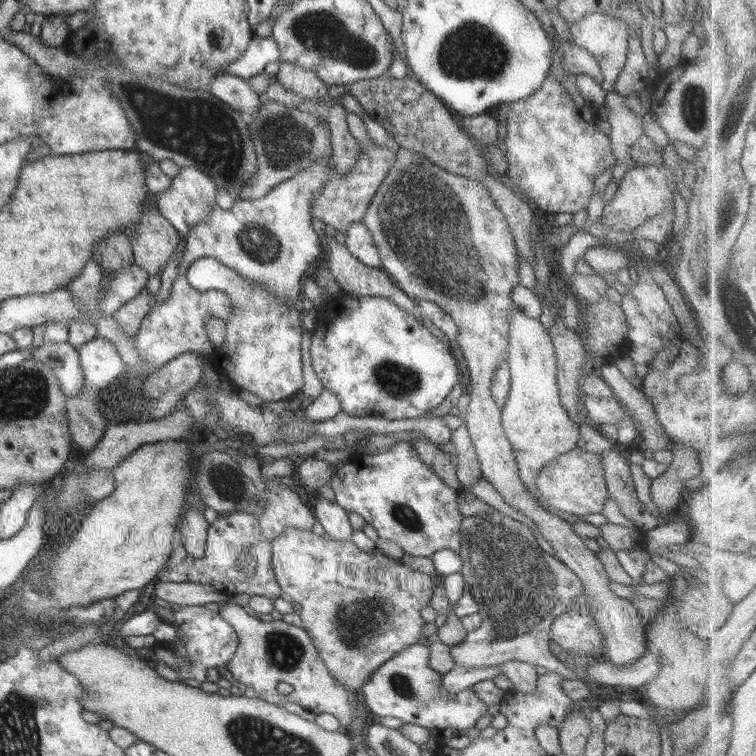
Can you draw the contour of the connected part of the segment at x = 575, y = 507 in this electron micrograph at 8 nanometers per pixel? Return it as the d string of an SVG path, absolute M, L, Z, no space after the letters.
M569 450L558 455L550 463L544 465L536 477L536 492L538 498L554 510L586 516L586 514L602 514L604 502L608 500L608 483L604 479L604 467L602 467L602 455L586 450Z

